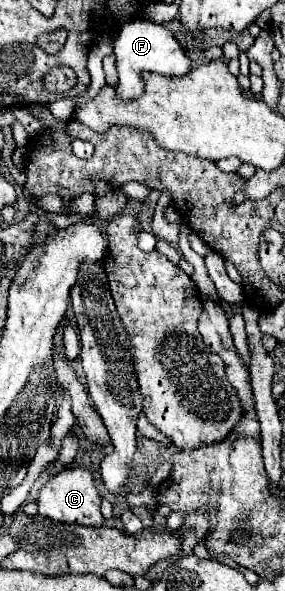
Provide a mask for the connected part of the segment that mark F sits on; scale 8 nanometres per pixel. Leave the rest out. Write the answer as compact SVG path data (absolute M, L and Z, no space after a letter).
M130 20L126 22L118 34L114 36L114 54L118 58L118 98L134 100L144 92L144 82L140 78L142 72L156 72L160 76L184 76L192 70L192 58L174 38L174 34L156 22L150 20Z

